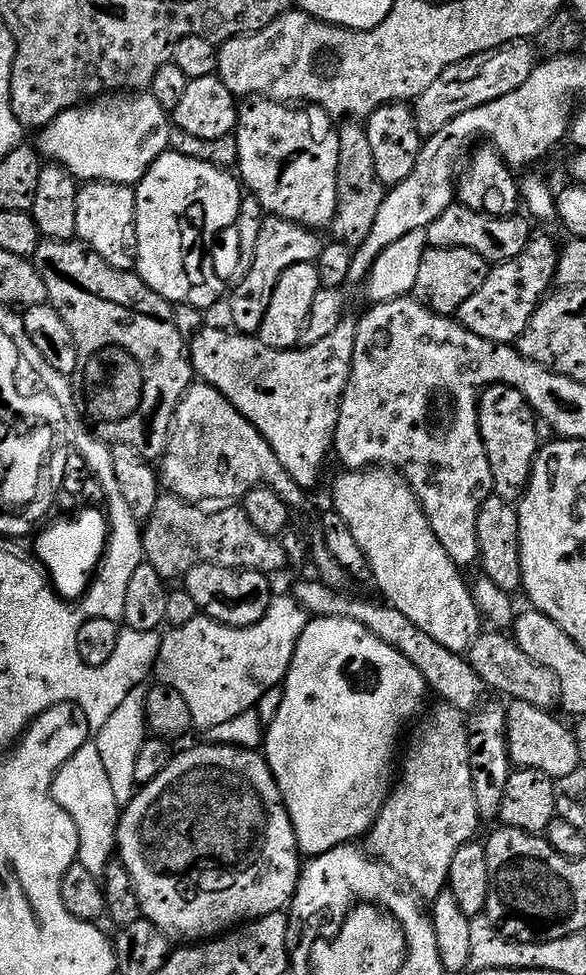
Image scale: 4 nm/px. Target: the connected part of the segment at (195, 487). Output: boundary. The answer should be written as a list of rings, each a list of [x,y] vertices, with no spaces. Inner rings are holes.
[[[194,382],[185,390],[184,395],[180,398],[180,404],[176,408],[172,431],[168,437],[168,451],[164,453],[158,464],[158,479],[165,489],[173,496],[181,496],[182,499],[189,502],[204,502],[200,500],[224,500],[220,502],[240,502],[243,501],[244,495],[252,488],[272,488],[288,503],[289,509],[296,510],[304,504],[305,489],[298,486],[298,482],[294,482],[294,478],[290,478],[290,474],[282,466],[282,462],[278,462],[278,454],[274,454],[274,450],[270,446],[270,442],[266,442],[266,438],[262,438],[262,434],[253,426],[251,422],[242,415],[225,396],[220,393],[214,386],[203,382]]]

